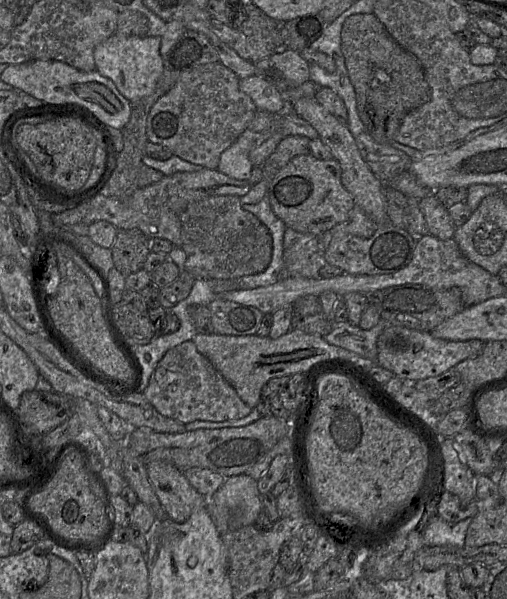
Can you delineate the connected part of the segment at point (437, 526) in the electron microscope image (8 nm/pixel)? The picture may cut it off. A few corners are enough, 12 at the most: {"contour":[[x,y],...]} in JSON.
{"contour":[[438,515],[422,532],[424,545],[465,547],[473,517],[451,524]]}

